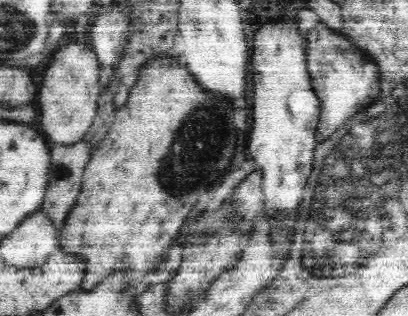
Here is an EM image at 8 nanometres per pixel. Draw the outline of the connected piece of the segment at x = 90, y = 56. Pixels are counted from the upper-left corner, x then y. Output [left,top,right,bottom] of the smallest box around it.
[39,43,102,145]

